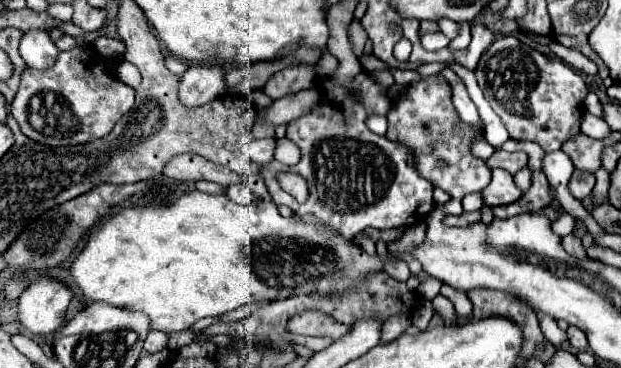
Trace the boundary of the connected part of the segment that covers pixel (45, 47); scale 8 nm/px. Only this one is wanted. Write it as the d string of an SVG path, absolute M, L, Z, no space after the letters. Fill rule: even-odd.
M27 30L27 32L23 32L19 52L21 52L23 60L27 62L27 66L49 68L49 66L53 66L59 50L47 30Z

